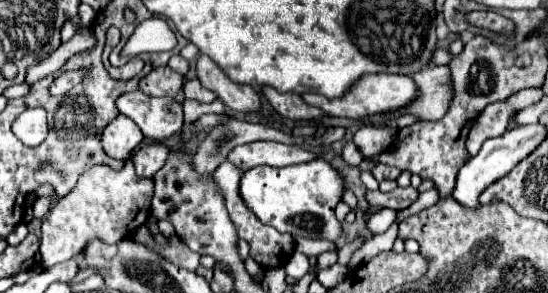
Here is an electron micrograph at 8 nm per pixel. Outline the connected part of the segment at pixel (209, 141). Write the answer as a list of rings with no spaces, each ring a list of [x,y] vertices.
[[[230,118],[228,122],[212,128],[212,132],[206,136],[206,140],[200,144],[200,148],[192,156],[192,162],[196,162],[196,170],[200,170],[200,172],[214,172],[216,166],[220,166],[226,160],[228,150],[232,150],[238,144],[248,144],[248,142],[256,142],[256,140],[276,141],[299,146],[305,143],[301,136],[288,136],[280,130],[274,130],[274,128],[268,128],[262,124],[250,124],[244,120]]]

